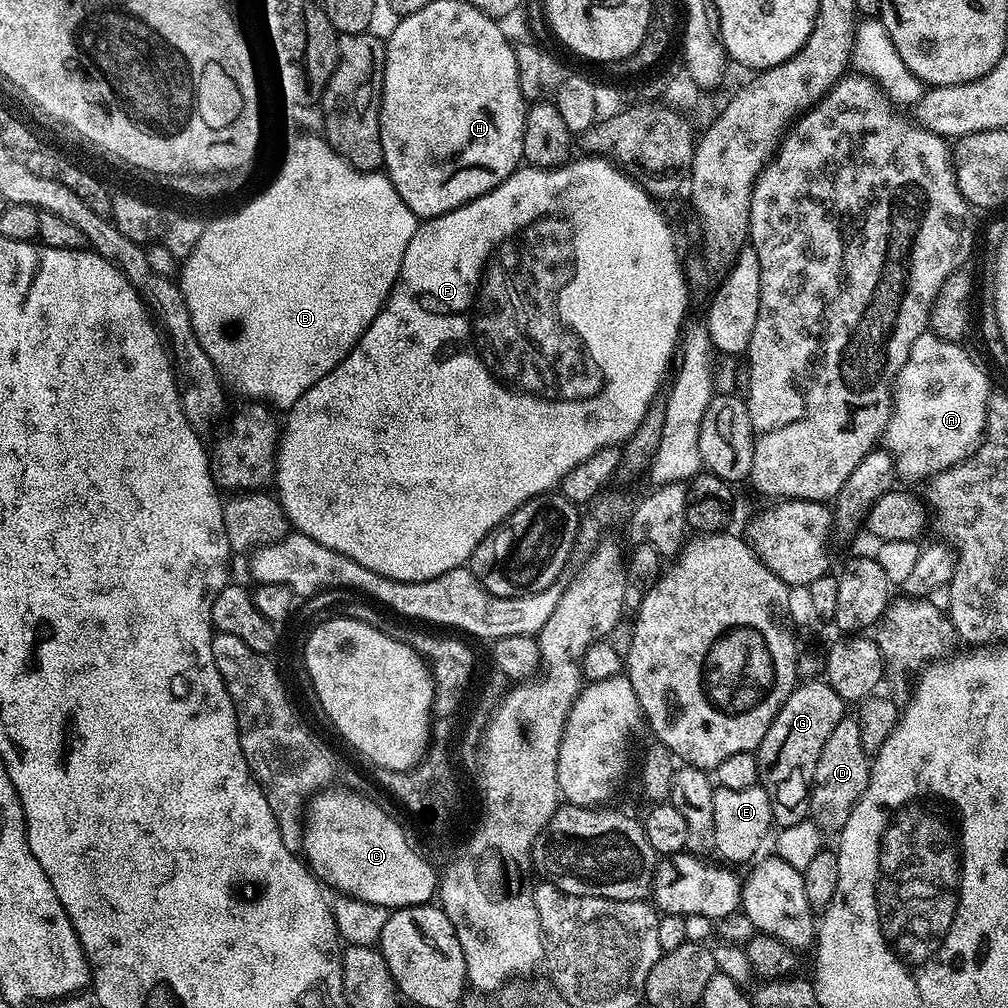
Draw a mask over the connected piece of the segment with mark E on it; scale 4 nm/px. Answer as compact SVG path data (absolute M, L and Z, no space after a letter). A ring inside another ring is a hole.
M759 786L746 790L726 790L717 787L713 800L714 835L717 843L715 855L720 855L724 859L721 861L732 866L748 863L751 865L753 862L759 861L769 851L770 837L774 832L770 798L766 794L766 790Z

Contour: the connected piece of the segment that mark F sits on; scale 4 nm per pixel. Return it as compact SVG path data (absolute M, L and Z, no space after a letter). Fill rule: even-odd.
M579 158L564 164L561 168L533 168L531 166L521 166L505 178L494 190L482 194L477 200L472 200L469 204L463 204L453 212L447 212L441 216L434 216L425 219L419 225L406 248L406 254L402 258L400 276L396 280L396 285L392 288L392 293L388 296L384 309L370 322L370 326L362 334L362 338L352 347L350 354L326 378L314 382L294 406L287 409L286 416L288 421L283 421L282 431L278 436L278 447L276 450L276 474L274 477L274 488L278 493L280 505L284 507L284 512L288 516L289 525L299 535L310 538L326 550L334 550L338 554L346 554L358 566L366 566L366 570L374 570L374 574L382 574L391 580L401 580L402 582L422 582L423 580L433 580L450 570L467 565L471 561L474 550L487 538L488 533L496 531L501 524L507 520L515 508L521 508L527 500L534 499L535 496L542 496L551 493L560 483L560 479L570 470L574 470L590 454L602 450L602 446L607 444L619 445L627 442L638 430L638 426L646 418L646 414L652 409L653 404L657 403L660 392L660 383L664 380L664 375L668 372L668 363L678 352L678 345L682 339L682 329L685 327L684 311L688 308L688 286L684 282L684 272L680 269L680 260L676 257L676 240L672 237L672 232L668 229L668 224L664 221L664 216L660 213L661 205L649 196L646 190L642 190L632 181L631 176L620 171L615 164L609 163L603 158Z

